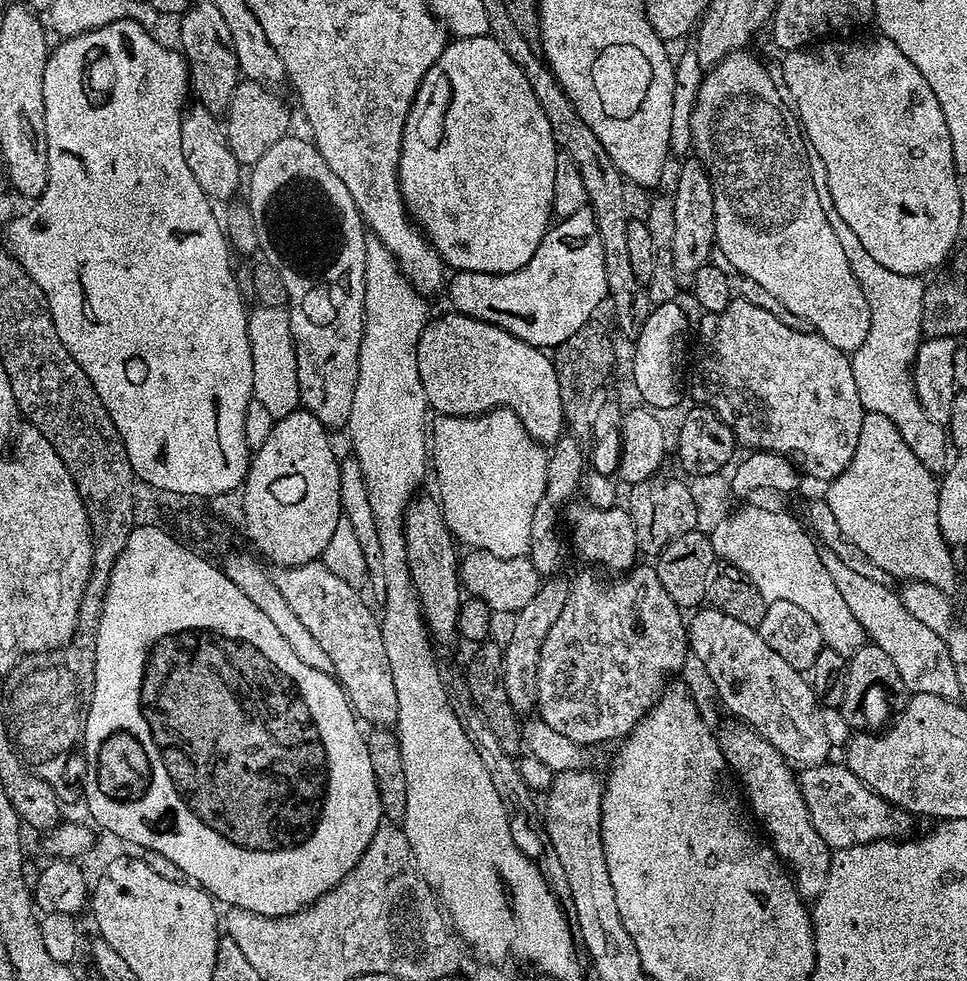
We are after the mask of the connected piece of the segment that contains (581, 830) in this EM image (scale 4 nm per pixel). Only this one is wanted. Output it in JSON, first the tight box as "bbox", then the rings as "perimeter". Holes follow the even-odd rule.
{"bbox":[542,767,635,956],"perimeter":[[[587,767],[571,768],[551,777],[548,797],[542,800],[542,823],[558,862],[566,873],[567,899],[572,900],[570,912],[579,943],[588,956],[593,952],[628,952],[635,955],[633,938],[622,926],[618,914],[618,898],[610,886],[610,872],[606,870],[604,839],[600,833],[600,815],[604,790],[601,777],[587,772]],[[576,915],[576,916],[575,916]]]}

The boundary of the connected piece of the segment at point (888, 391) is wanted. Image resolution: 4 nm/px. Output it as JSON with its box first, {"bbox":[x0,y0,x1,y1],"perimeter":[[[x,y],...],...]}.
{"bbox":[810,155,950,474],"perimeter":[[[813,155],[810,159],[810,170],[818,190],[818,202],[822,202],[822,210],[826,210],[826,218],[830,226],[834,226],[834,234],[838,234],[838,242],[842,242],[842,251],[846,254],[846,262],[850,262],[850,270],[854,270],[854,278],[858,278],[858,286],[870,306],[870,334],[866,334],[866,342],[858,346],[856,352],[851,353],[850,359],[854,370],[854,386],[858,386],[858,398],[865,410],[878,410],[898,426],[906,446],[916,452],[916,457],[923,460],[924,465],[933,474],[943,473],[949,463],[950,455],[944,449],[946,444],[946,432],[937,420],[930,420],[925,417],[920,397],[916,394],[916,388],[912,384],[912,369],[916,358],[916,352],[922,343],[922,302],[924,301],[925,281],[918,276],[907,276],[906,274],[894,274],[894,270],[886,270],[876,259],[870,258],[866,246],[858,242],[858,234],[842,222],[842,214],[834,210],[834,198],[830,198],[830,190],[826,182],[826,166],[822,158]]]}

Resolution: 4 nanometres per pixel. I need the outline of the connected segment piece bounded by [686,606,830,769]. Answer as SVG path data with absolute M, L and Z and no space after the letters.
M711 606L692 615L686 626L691 655L702 662L721 702L736 715L733 717L762 734L793 765L805 769L825 763L830 745L811 681L771 650L757 629Z

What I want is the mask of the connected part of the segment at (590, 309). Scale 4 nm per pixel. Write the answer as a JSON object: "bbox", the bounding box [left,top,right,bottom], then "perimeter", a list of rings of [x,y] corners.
{"bbox":[446,206,608,350],"perimeter":[[[587,206],[578,214],[557,219],[524,268],[506,274],[457,271],[453,276],[447,281],[446,293],[455,311],[490,322],[514,338],[545,350],[554,350],[593,319],[596,307],[608,296],[602,238]]]}

